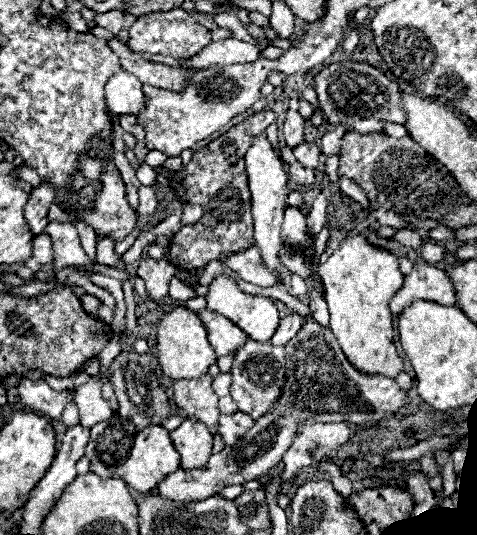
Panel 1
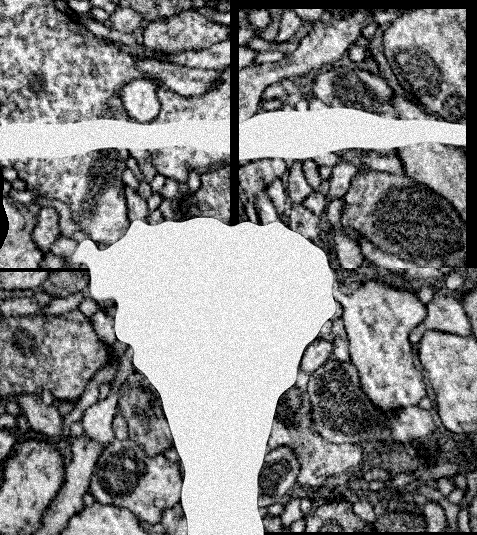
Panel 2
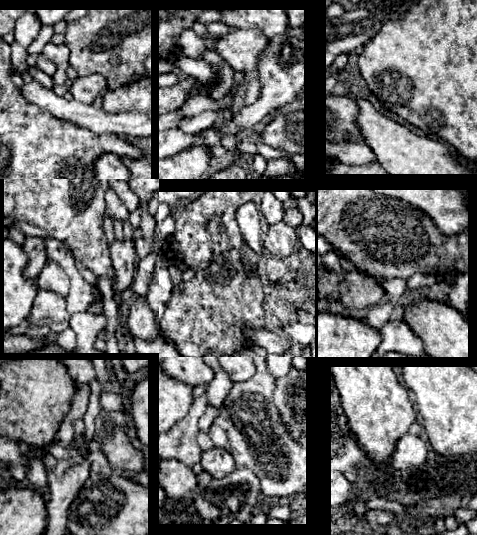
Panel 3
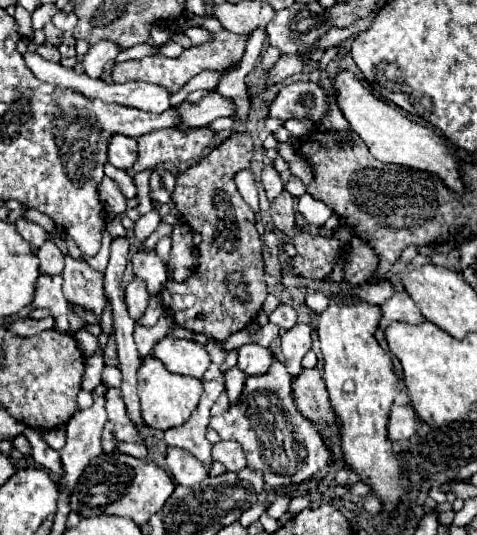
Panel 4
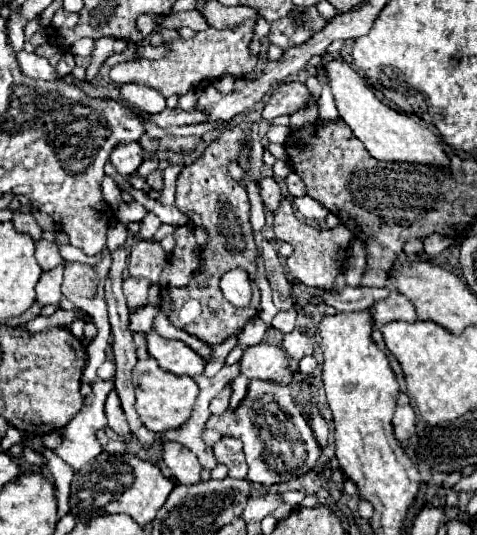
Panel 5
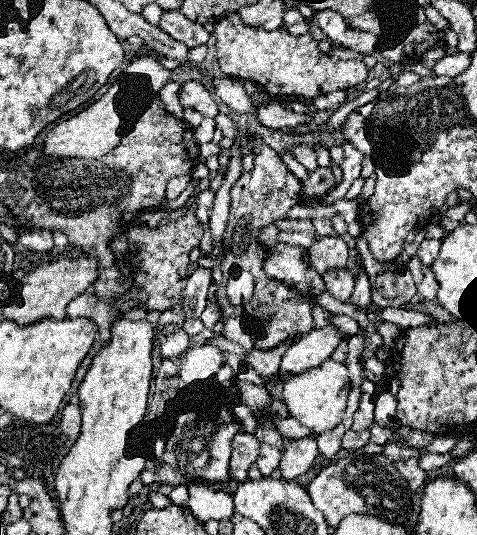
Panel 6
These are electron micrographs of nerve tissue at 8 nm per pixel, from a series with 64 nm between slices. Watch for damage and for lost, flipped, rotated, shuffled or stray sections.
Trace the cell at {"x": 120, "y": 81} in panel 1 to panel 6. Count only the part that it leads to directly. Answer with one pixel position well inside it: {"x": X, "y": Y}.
{"x": 350, "y": 160}

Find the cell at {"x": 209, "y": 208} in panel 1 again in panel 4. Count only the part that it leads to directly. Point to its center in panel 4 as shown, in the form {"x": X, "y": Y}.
{"x": 206, "y": 195}

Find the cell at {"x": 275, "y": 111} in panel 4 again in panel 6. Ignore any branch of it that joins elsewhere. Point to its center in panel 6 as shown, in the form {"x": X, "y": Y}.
{"x": 193, "y": 95}

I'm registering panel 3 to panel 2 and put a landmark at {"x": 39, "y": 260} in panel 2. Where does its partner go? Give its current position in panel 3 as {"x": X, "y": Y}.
{"x": 26, "y": 297}

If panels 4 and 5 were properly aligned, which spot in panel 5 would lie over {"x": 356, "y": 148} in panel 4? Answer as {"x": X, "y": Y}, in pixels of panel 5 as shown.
{"x": 356, "y": 148}

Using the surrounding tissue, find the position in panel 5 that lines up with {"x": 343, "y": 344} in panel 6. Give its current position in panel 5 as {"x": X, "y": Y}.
{"x": 133, "y": 344}

